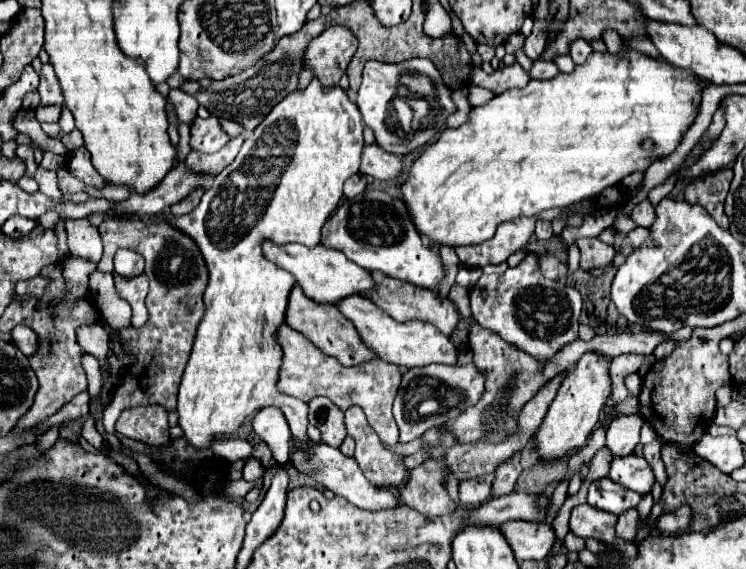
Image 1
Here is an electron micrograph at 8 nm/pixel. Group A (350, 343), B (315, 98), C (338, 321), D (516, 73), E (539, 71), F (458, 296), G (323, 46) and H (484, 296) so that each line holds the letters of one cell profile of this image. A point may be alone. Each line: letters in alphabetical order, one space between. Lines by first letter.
A C
B
D
E
F
G
H

